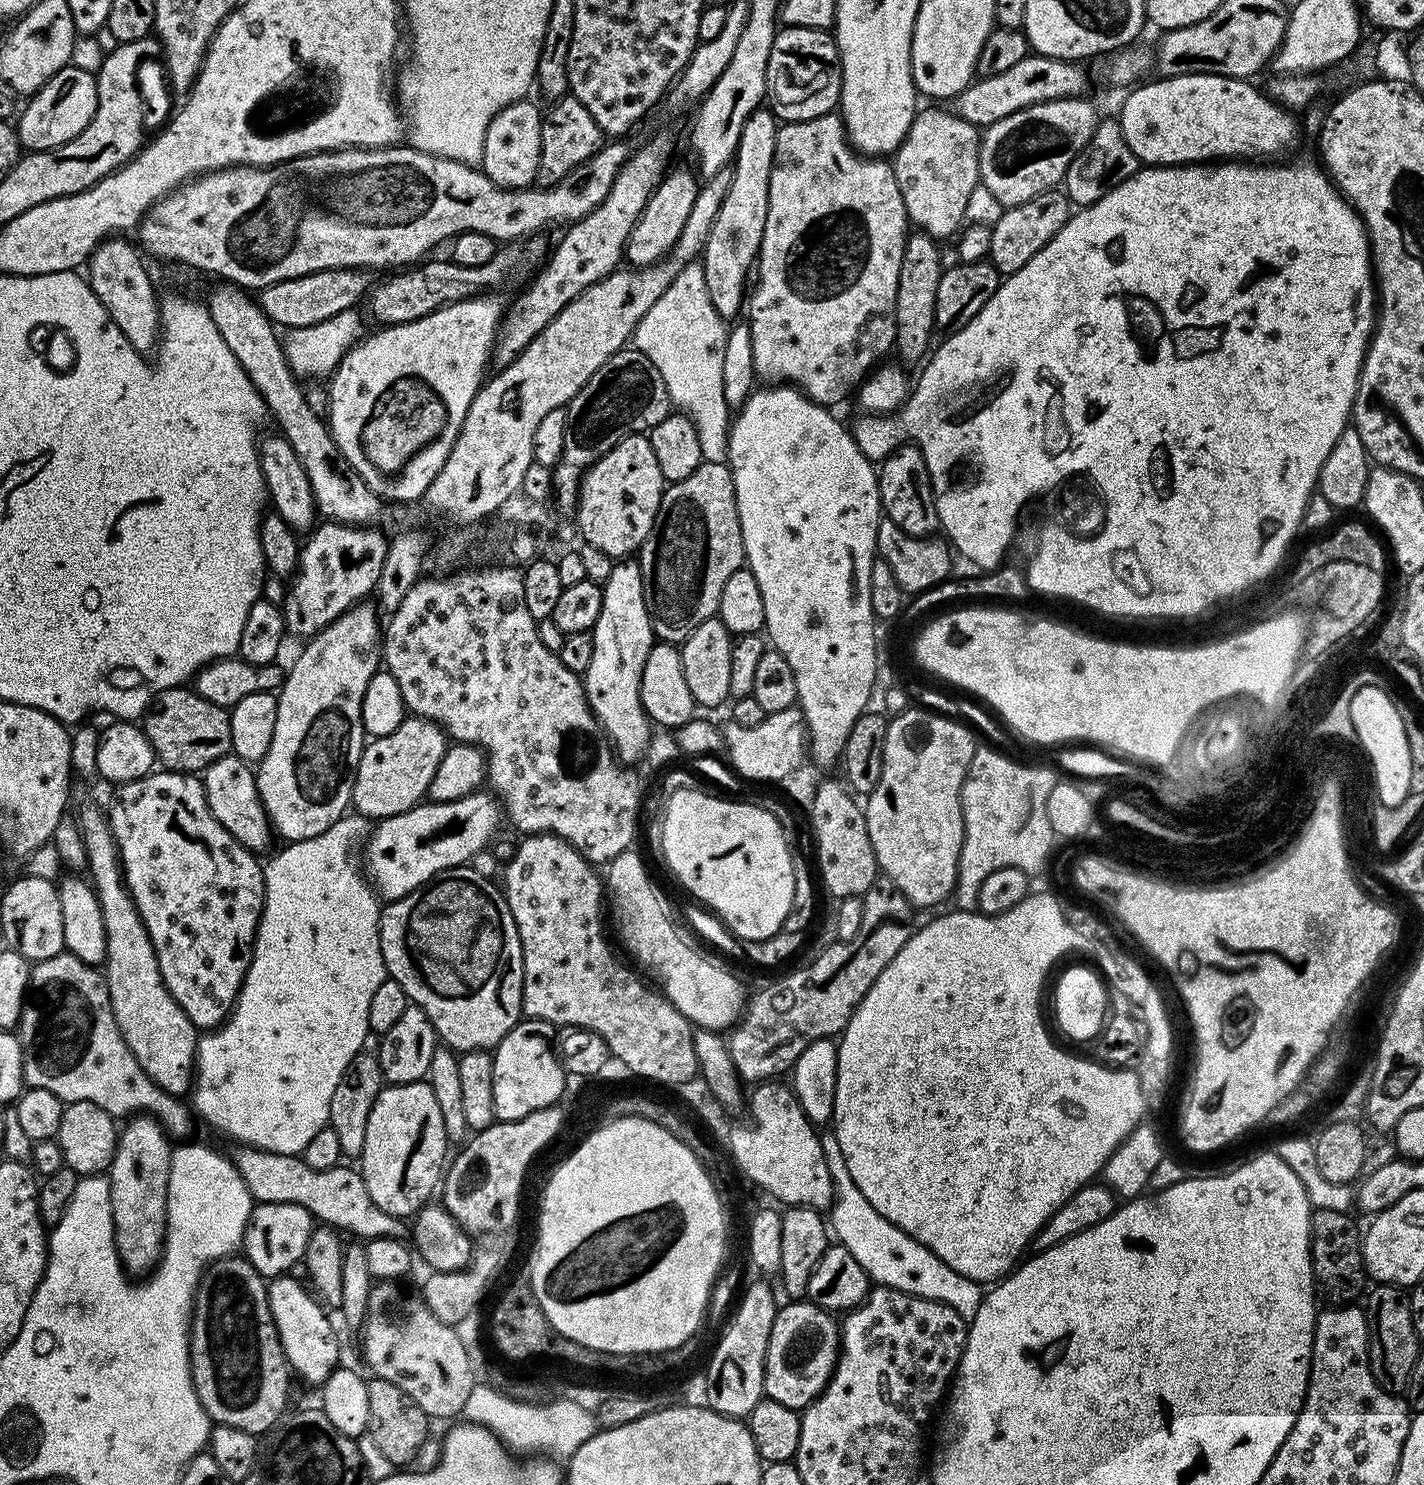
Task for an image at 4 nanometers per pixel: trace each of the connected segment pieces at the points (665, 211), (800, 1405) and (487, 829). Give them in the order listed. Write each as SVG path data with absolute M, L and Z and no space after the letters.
M672 170L660 181L656 191L646 202L646 206L628 239L626 260L629 265L641 269L648 264L657 263L679 241L679 234L686 225L686 218L689 217L690 210L694 207L696 195L700 192L701 185L698 183L697 177L693 176L688 172Z
M788 1302L788 1305L777 1307L776 1317L774 1318L774 1326L770 1326L770 1342L766 1346L766 1362L764 1363L764 1395L767 1399L774 1402L782 1402L782 1406L790 1406L797 1410L803 1410L824 1392L824 1387L827 1386L829 1378L832 1376L832 1371L836 1369L836 1360L840 1357L840 1324L837 1317L820 1308L811 1302Z
M484 790L471 792L457 800L421 802L415 808L381 820L373 827L376 829L364 848L363 871L371 887L377 893L380 891L385 901L401 900L415 888L421 888L427 880L437 879L447 868L458 868L472 862L491 842L500 820L502 824L499 799Z

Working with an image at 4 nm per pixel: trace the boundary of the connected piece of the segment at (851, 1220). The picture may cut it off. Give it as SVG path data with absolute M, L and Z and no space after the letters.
M828 1130L820 1136L822 1154L828 1163L830 1178L832 1179L832 1207L830 1209L830 1228L835 1239L850 1254L854 1254L858 1266L866 1270L869 1281L882 1288L902 1290L911 1296L926 1298L934 1302L942 1302L950 1306L950 1310L958 1310L958 1314L966 1322L971 1322L974 1314L978 1314L978 1306L982 1306L984 1292L981 1285L975 1284L970 1278L962 1278L958 1270L950 1270L938 1254L934 1254L922 1242L910 1238L894 1222L882 1218L870 1202L866 1202L862 1190L854 1186L854 1178L850 1178L850 1170L846 1170L846 1158L842 1155L842 1146L838 1146L835 1131Z

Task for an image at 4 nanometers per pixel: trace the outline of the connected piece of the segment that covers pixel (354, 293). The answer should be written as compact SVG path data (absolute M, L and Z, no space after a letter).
M362 268L318 270L302 278L274 282L270 286L259 289L258 303L261 310L272 319L272 323L281 329L318 326L318 322L326 322L338 314L353 311L357 307L356 303L359 300L361 303L367 297L373 283L373 273Z

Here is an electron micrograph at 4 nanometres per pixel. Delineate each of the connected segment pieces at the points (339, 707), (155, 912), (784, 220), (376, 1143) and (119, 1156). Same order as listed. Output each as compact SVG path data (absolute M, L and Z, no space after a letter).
M361 602L346 610L346 614L330 622L330 626L305 643L308 645L297 654L292 669L287 669L284 682L278 689L274 738L270 738L270 750L266 750L264 757L258 761L255 774L260 801L264 803L268 820L275 835L279 839L281 836L281 841L314 838L330 830L330 826L349 811L354 778L358 774L358 762L366 743L362 698L366 698L370 678L374 678L374 674L382 668L382 618L380 622L379 615L377 605L372 602Z
M153 770L140 780L131 780L128 784L121 784L115 789L116 797L112 800L112 812L107 813L112 823L112 833L116 839L116 846L120 851L120 862L124 869L124 883L128 886L128 893L132 895L134 906L142 918L146 934L150 934L150 942L158 958L158 970L162 970L162 982L166 990L182 1006L182 1010L190 1018L190 1022L200 1030L215 1030L228 1019L229 1012L236 1002L242 982L246 978L246 970L252 961L252 947L256 941L256 927L264 909L264 869L261 861L248 849L244 848L229 834L210 814L210 806L206 802L204 781L199 775L186 772L170 772L167 770Z
M835 111L825 116L809 120L784 122L776 129L774 162L770 170L770 210L766 214L766 234L758 257L760 281L756 284L756 293L751 293L746 304L747 323L752 329L751 367L755 375L760 376L772 386L795 386L816 404L833 406L840 404L848 395L855 393L866 377L885 359L888 351L892 352L896 343L896 295L898 294L898 270L902 270L904 243L910 235L910 221L902 194L898 190L896 175L891 163L884 158L869 158L858 154L848 142L848 131L844 129L843 119Z
M388 1084L381 1088L374 1110L370 1110L370 1118L366 1121L366 1146L362 1146L362 1154L358 1158L358 1171L366 1182L366 1190L370 1190L370 1198L374 1198L386 1214L415 1217L433 1199L432 1191L441 1187L450 1156L448 1147L450 1141L446 1126L442 1126L442 1109L438 1107L438 1098L434 1098L434 1090L429 1084Z
M140 1114L125 1124L128 1125L119 1129L116 1153L106 1173L112 1207L110 1219L116 1230L116 1253L120 1255L125 1273L140 1278L151 1273L164 1252L164 1234L168 1226L168 1183L174 1148L168 1133L151 1116Z

